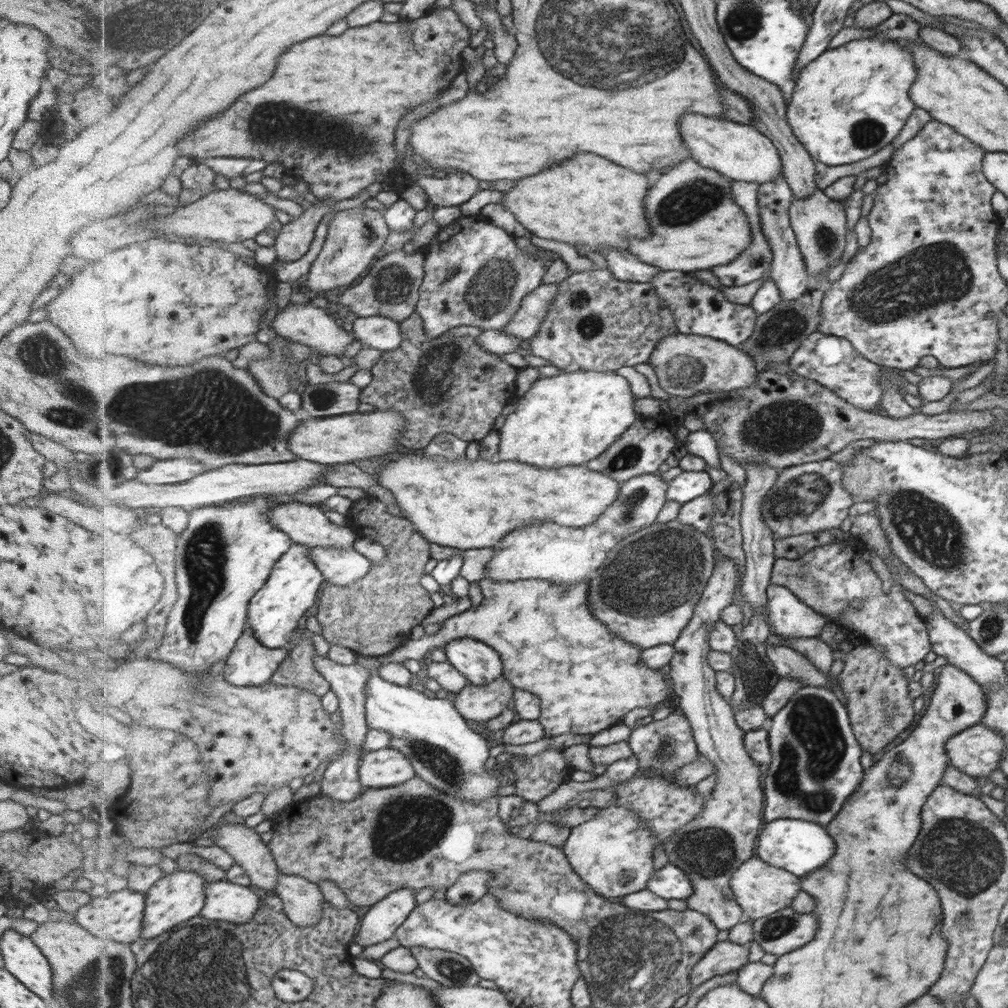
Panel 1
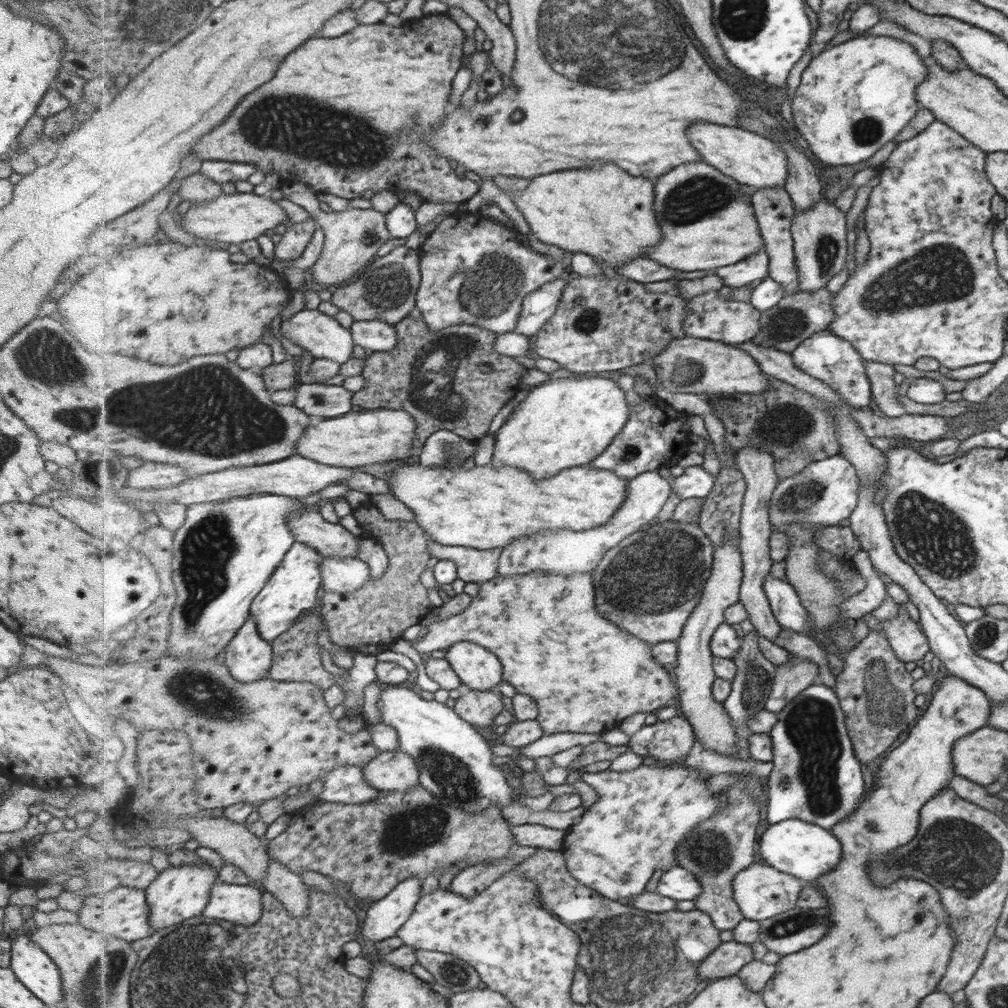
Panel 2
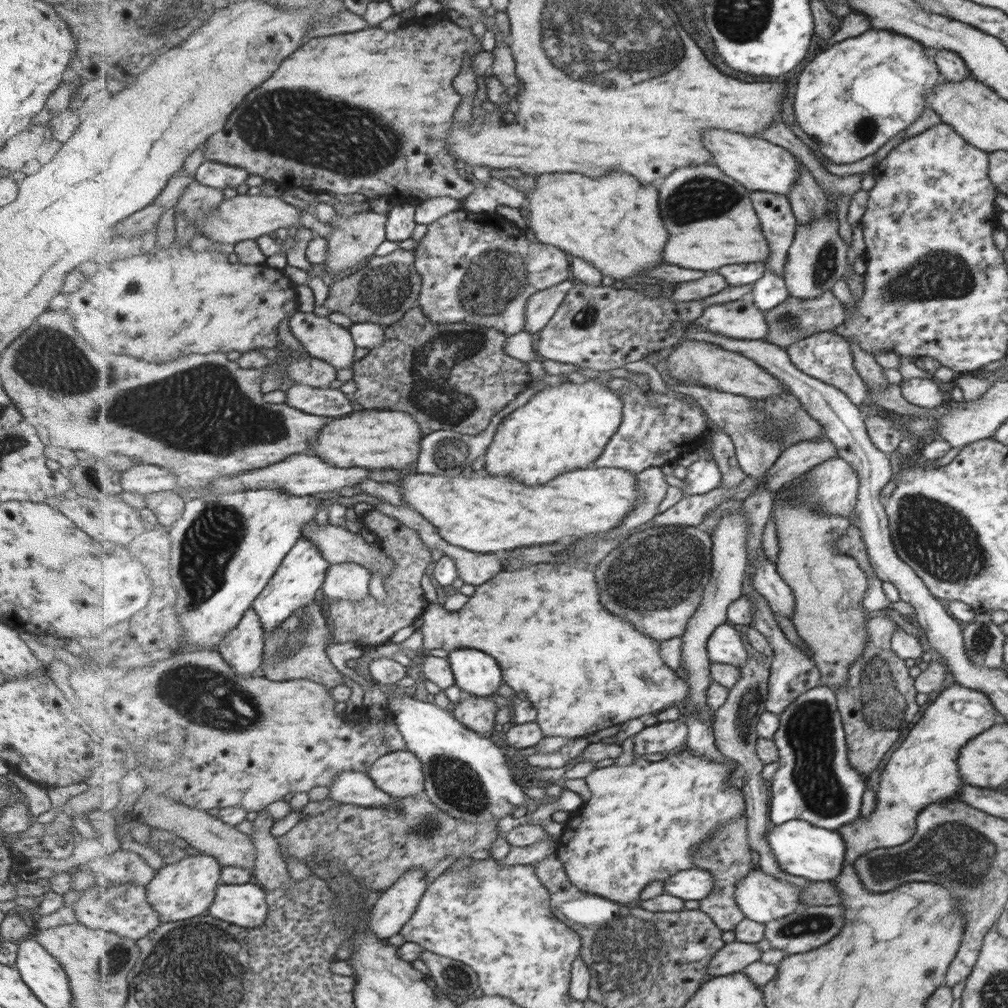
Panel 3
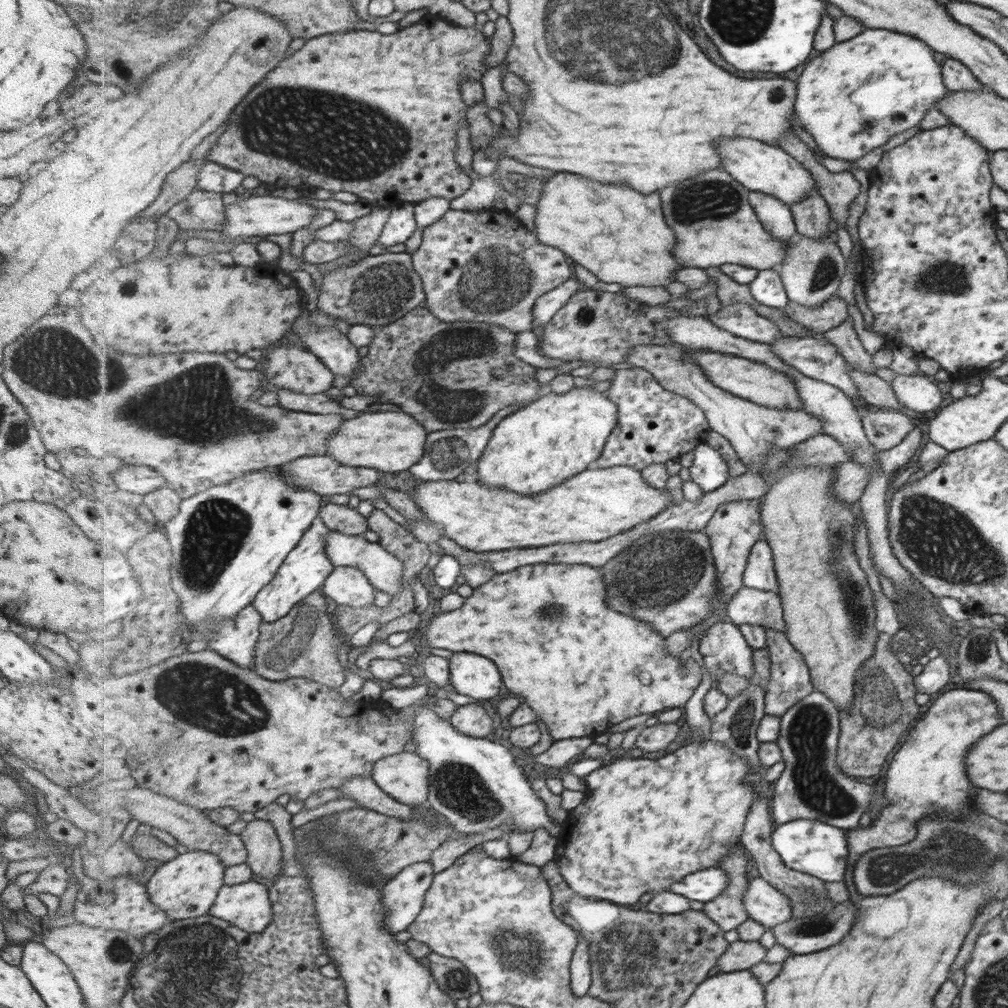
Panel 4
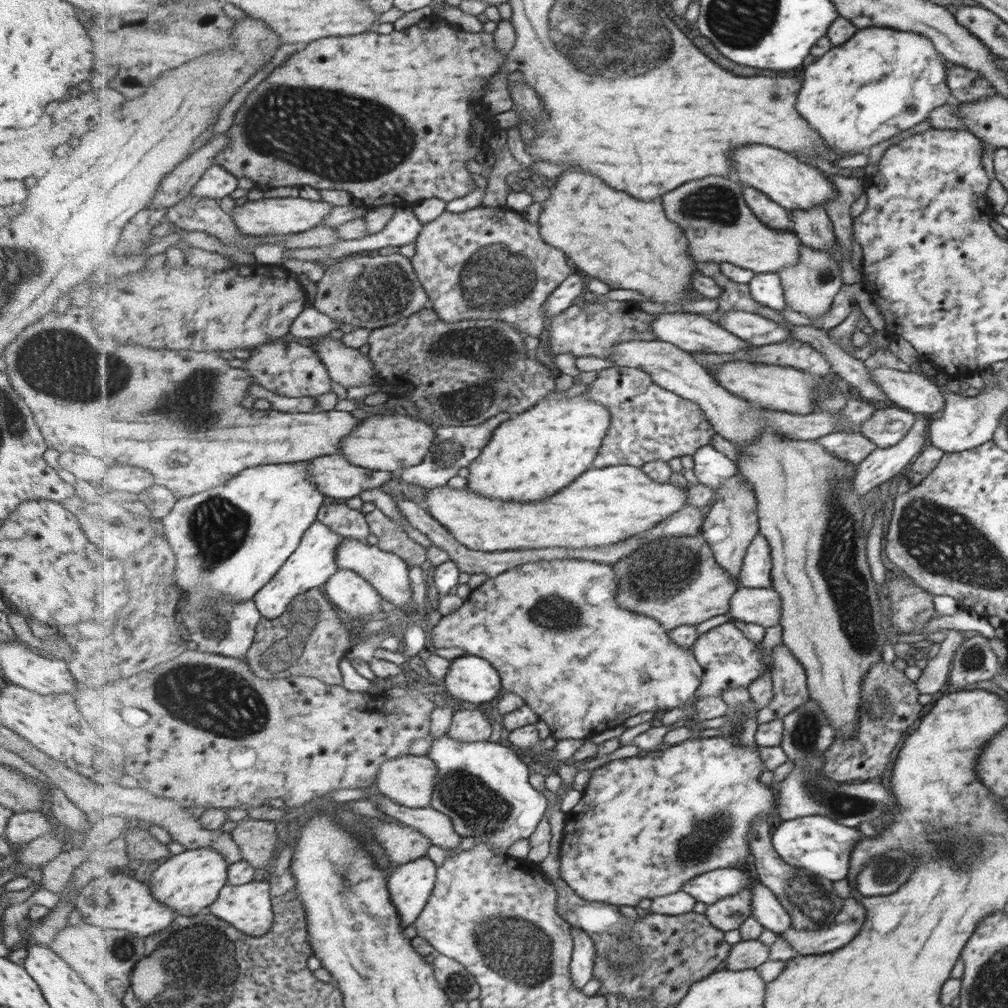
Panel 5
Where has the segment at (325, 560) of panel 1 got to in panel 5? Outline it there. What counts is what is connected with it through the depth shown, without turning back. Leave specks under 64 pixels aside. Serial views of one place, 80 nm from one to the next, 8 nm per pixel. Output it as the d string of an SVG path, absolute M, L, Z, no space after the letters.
M339 569L325 584L327 596L340 610L352 616L375 618L383 610L381 593L354 570Z

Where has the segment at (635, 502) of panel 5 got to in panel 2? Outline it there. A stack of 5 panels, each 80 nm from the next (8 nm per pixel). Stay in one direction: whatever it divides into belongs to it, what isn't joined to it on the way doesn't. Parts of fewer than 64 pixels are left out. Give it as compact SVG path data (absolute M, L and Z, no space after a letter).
M403 463L403 465L393 472L393 475L389 478L389 482L391 483L393 494L395 494L403 504L406 504L415 512L417 522L426 530L427 535L431 536L433 540L444 545L466 546L479 550L489 550L491 548L504 549L508 544L512 543L511 540L517 540L517 538L521 538L521 536L531 536L531 534L535 534L535 532L541 532L541 528L543 528L543 530L567 528L576 530L577 532L583 532L607 524L607 522L615 516L615 513L621 508L625 500L627 500L629 479L620 477L613 471L593 469L585 465L562 470L559 474L549 478L549 480L547 480L547 478L537 480L534 476L530 475L530 472L526 472L525 469L519 469L519 466L515 465L504 465L501 469L495 469L492 465L475 465L471 470L462 470L462 468L445 469L439 468L438 466L426 466L420 463L417 465Z

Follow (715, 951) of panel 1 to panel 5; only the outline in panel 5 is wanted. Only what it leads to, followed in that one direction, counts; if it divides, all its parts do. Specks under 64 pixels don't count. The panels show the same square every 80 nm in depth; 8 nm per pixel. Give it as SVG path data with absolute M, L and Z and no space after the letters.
M747 940L732 946L723 967L736 971L756 969L767 961L768 952L768 946L763 946L761 940Z

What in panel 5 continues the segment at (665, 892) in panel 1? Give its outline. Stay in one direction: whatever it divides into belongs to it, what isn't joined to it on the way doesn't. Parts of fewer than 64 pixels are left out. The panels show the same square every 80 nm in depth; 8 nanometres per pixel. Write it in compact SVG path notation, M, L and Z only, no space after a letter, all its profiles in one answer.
M737 867L717 868L696 876L682 890L694 896L698 902L711 905L750 886L749 876Z

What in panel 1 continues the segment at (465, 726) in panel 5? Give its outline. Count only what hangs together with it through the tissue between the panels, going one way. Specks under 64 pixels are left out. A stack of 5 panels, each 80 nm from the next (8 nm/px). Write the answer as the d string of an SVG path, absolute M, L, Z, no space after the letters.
M503 674L495 683L469 685L457 694L456 708L467 720L486 723L507 711L517 687Z

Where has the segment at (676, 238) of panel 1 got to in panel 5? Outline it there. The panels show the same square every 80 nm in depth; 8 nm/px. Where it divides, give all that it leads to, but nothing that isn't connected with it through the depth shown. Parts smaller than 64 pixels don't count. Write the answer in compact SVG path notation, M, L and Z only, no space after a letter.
M709 176L703 180L693 180L691 184L682 185L676 191L667 193L662 198L663 206L666 208L667 218L675 224L679 224L688 239L691 240L689 246L689 256L698 264L699 262L715 262L723 264L729 262L741 268L752 270L756 273L781 271L785 267L793 267L799 256L799 244L801 244L795 234L791 232L781 232L781 230L771 230L763 225L763 222L751 211L750 206L745 201L744 185L739 183L735 177Z

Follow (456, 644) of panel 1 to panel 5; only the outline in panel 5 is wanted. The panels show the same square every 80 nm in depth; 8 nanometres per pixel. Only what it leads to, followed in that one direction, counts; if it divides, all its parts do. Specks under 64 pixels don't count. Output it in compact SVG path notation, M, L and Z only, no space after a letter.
M471 654L452 662L444 684L457 700L474 705L491 702L504 688L498 670L483 657Z

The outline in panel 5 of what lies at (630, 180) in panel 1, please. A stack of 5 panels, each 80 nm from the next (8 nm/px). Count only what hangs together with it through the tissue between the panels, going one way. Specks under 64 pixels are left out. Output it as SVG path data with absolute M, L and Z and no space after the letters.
M565 172L551 188L542 208L538 223L543 242L565 252L576 270L585 276L598 278L617 290L636 290L655 303L676 304L695 300L693 290L697 263L689 256L688 236L679 224L667 218L661 198L641 201L630 193L605 184L597 175Z

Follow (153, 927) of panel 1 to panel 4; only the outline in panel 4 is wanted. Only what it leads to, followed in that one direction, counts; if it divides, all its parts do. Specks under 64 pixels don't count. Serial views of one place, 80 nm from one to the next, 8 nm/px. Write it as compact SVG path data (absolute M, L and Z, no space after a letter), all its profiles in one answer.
M188 851L177 855L158 867L147 882L150 899L170 916L171 922L207 915L226 885L225 867L221 857L209 851Z

